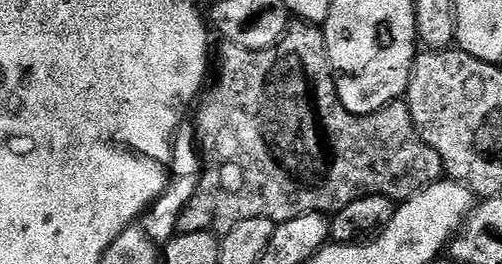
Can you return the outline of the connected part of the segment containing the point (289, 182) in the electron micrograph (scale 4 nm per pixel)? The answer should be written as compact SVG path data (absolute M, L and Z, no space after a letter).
M294 23L287 29L286 33L278 40L277 45L270 49L250 51L239 45L229 43L223 44L222 58L218 61L218 82L214 86L209 86L205 94L206 103L198 113L198 129L196 128L196 141L200 146L200 157L204 162L204 172L198 178L198 186L192 195L189 203L182 208L182 214L177 221L178 228L183 233L195 233L196 231L223 231L237 226L248 219L264 219L275 223L283 223L296 219L305 213L325 213L327 215L337 215L341 213L348 203L356 199L364 199L372 195L381 197L391 197L395 203L401 203L414 194L426 189L429 185L434 185L443 180L444 170L442 167L442 157L439 153L424 141L405 100L399 99L391 105L384 106L380 111L372 115L358 117L355 113L350 113L344 103L340 103L338 94L338 83L334 68L330 65L330 60L326 54L326 35L319 26L309 23Z

